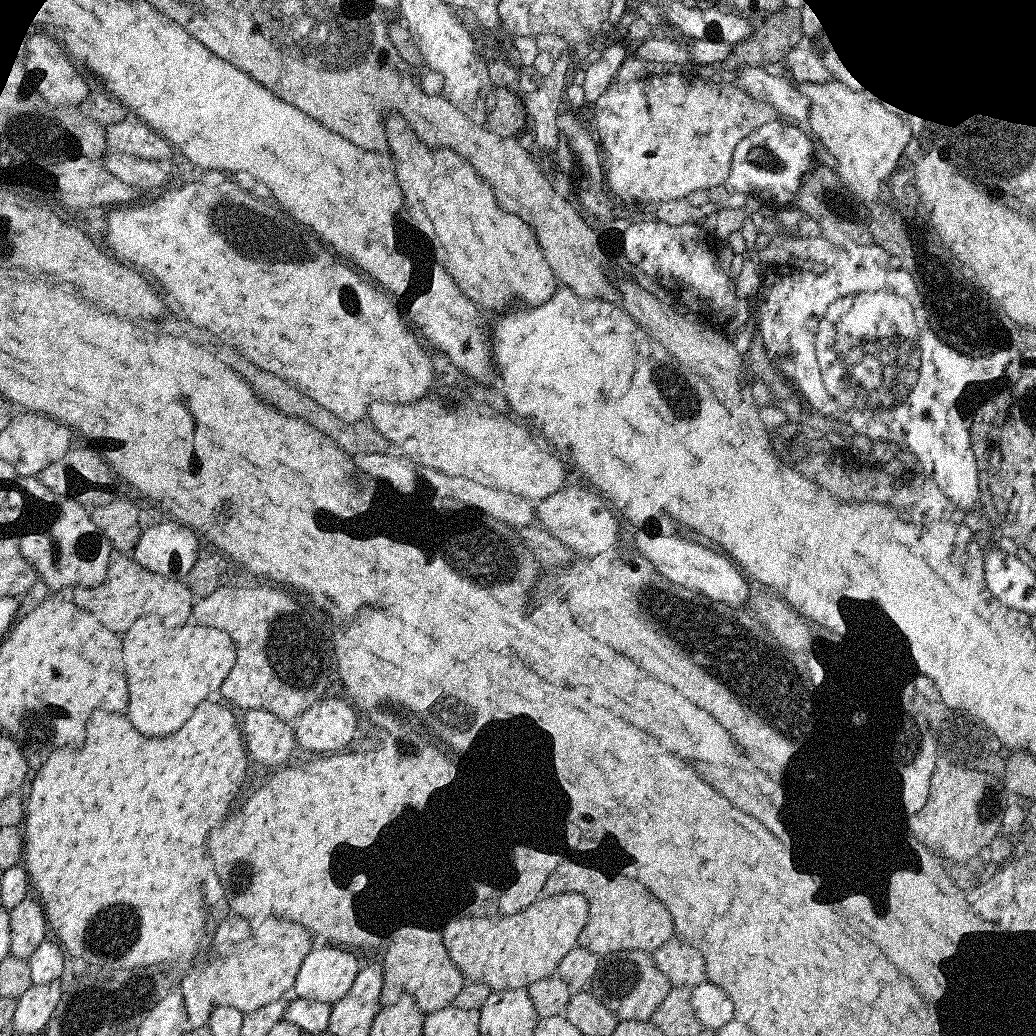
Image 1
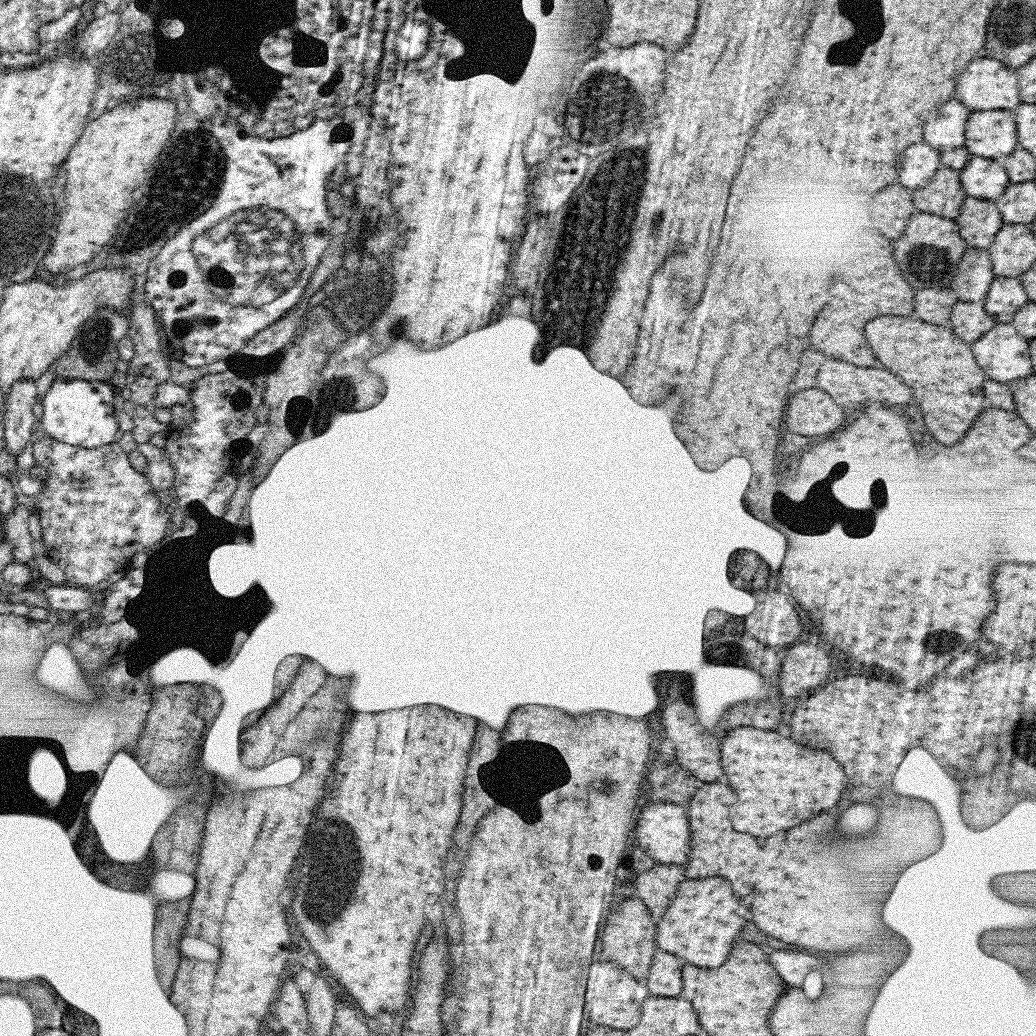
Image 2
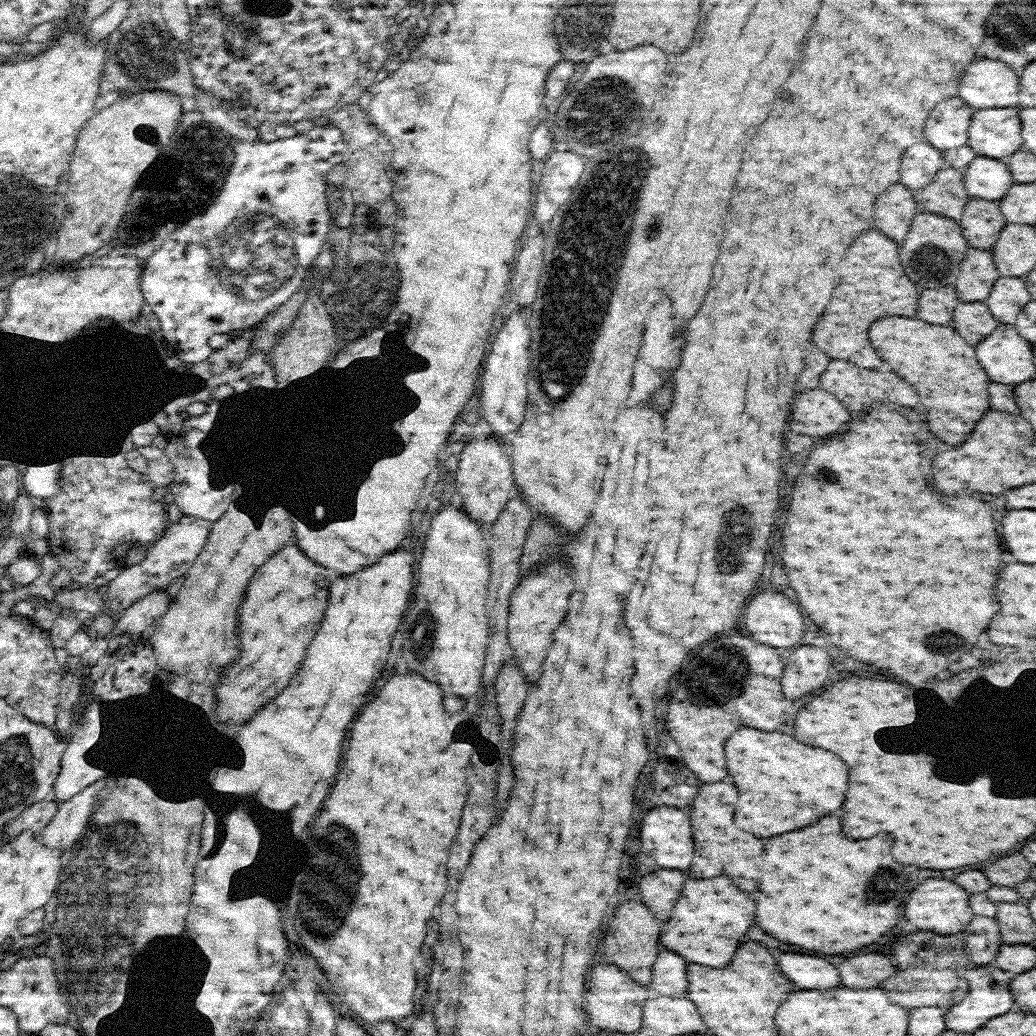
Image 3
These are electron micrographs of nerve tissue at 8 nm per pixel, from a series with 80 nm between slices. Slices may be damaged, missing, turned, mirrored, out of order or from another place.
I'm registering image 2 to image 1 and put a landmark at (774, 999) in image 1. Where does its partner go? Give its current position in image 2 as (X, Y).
(887, 110)

